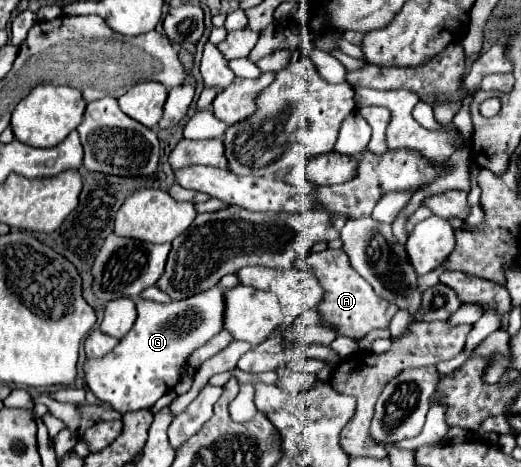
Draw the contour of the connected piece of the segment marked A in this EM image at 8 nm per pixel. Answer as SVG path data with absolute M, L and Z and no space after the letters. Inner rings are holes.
M323 250L323 252L309 252L303 256L303 260L297 262L301 270L311 272L313 276L323 282L325 298L323 306L319 306L319 312L323 312L323 318L337 328L337 334L349 336L353 340L361 340L371 330L377 328L389 328L389 322L397 314L397 306L375 296L373 288L353 270L347 254L343 250Z

